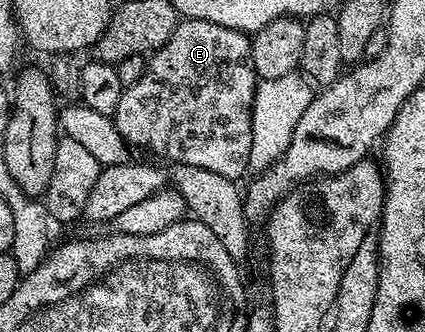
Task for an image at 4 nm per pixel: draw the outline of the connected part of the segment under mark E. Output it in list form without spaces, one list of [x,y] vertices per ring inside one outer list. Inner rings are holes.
[[[184,19],[177,22],[174,33],[166,45],[162,45],[156,51],[147,56],[144,75],[134,85],[124,88],[122,97],[118,101],[118,109],[114,116],[118,133],[122,133],[125,144],[133,148],[145,147],[156,155],[161,155],[164,161],[185,163],[202,169],[210,169],[210,173],[222,173],[222,177],[239,180],[243,171],[249,170],[251,137],[252,137],[252,102],[257,85],[256,70],[252,67],[252,41],[245,32],[235,31],[229,27],[223,27],[210,21],[201,19]]]

